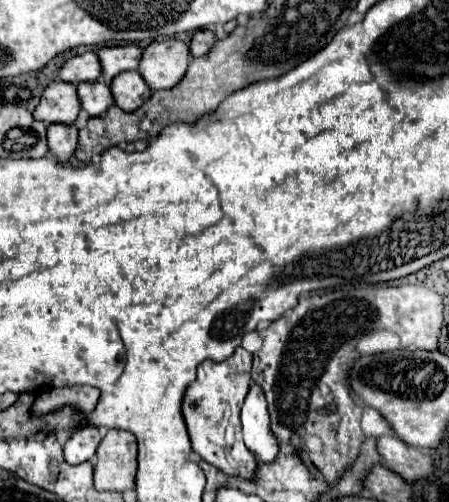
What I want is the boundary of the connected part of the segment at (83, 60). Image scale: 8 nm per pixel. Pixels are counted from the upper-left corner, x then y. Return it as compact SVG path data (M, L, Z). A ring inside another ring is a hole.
M85 52L79 56L69 58L63 68L59 70L59 80L69 82L69 84L79 84L79 82L93 82L101 76L99 70L99 60L95 52Z

